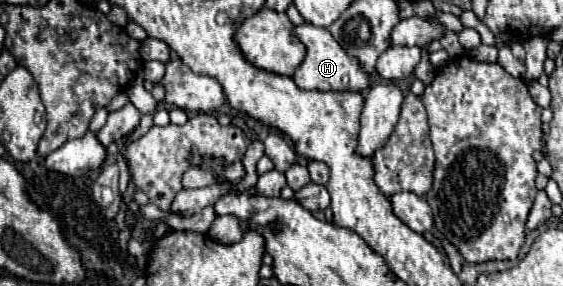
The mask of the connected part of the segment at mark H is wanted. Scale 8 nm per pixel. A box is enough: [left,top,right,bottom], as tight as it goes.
[292,23,368,91]

